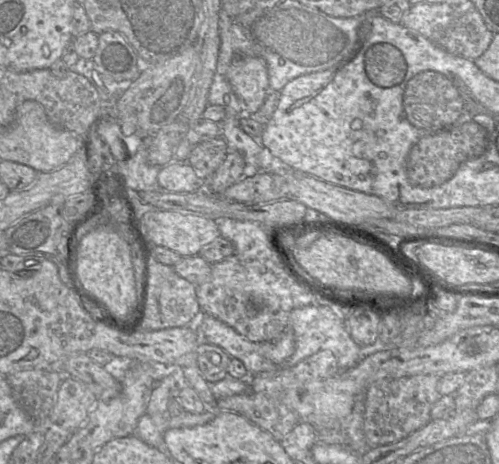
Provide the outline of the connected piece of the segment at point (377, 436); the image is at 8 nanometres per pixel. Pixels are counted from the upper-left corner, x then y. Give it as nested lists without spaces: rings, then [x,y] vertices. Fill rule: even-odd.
[[[420,374],[379,379],[367,389],[364,404],[364,434],[369,448],[396,443],[425,426],[433,405],[440,399],[438,382],[443,375]]]

